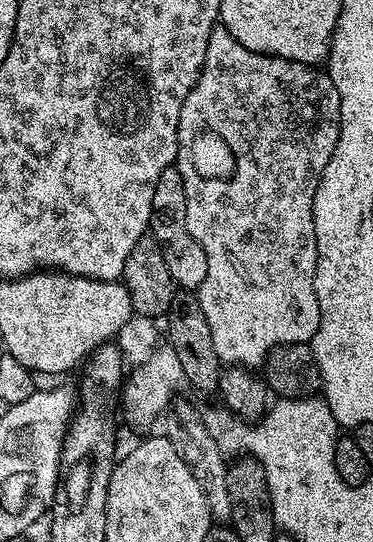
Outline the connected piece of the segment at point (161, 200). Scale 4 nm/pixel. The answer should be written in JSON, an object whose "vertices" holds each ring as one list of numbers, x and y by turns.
{"vertices":[[177,168,160,172,156,192,152,192,152,212,148,232,154,237,156,244,160,244,164,264,168,264,168,272,172,276,175,287,182,292,198,291,200,284,204,284,204,276,208,276,208,256,204,256,204,248,200,248,192,232,188,232,186,193]]}

